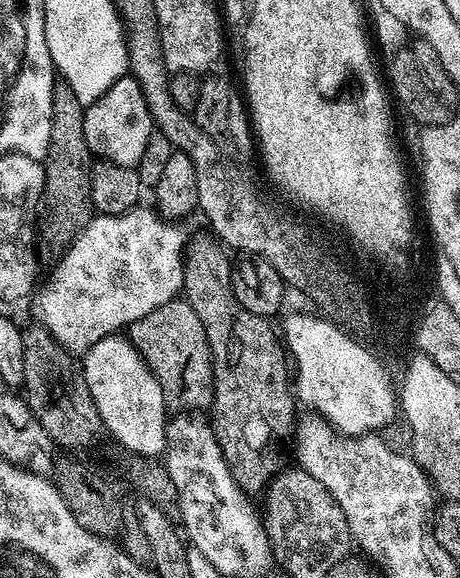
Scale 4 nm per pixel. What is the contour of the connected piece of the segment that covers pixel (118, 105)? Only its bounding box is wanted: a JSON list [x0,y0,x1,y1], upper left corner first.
[83,75,153,166]

